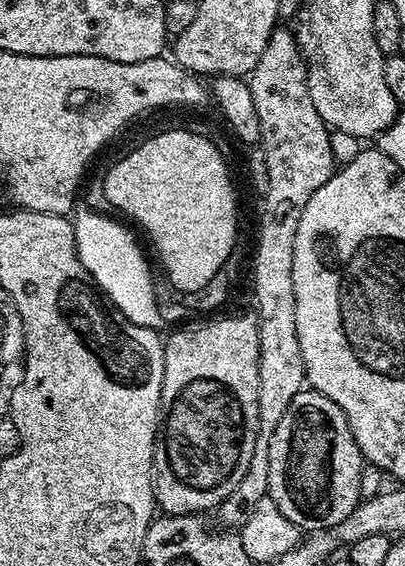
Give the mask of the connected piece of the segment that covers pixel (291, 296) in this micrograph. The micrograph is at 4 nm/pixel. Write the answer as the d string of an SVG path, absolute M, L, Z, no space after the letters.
M285 26L275 27L268 38L264 53L260 55L255 68L248 74L252 102L256 105L256 117L260 117L260 150L267 159L268 189L261 196L262 216L258 219L258 244L254 247L254 303L258 317L258 336L260 337L260 357L258 358L258 420L256 421L256 449L252 449L252 461L248 461L248 473L244 473L240 485L228 493L228 497L216 508L216 514L223 528L240 529L252 517L256 505L267 498L268 485L268 445L272 445L272 433L276 425L288 413L292 397L296 397L307 386L304 353L300 353L300 337L296 337L296 289L292 289L292 253L296 245L296 225L304 205L328 181L336 170L334 147L330 144L331 128L316 113L308 97L306 63L302 59L302 50L293 30L285 31Z

